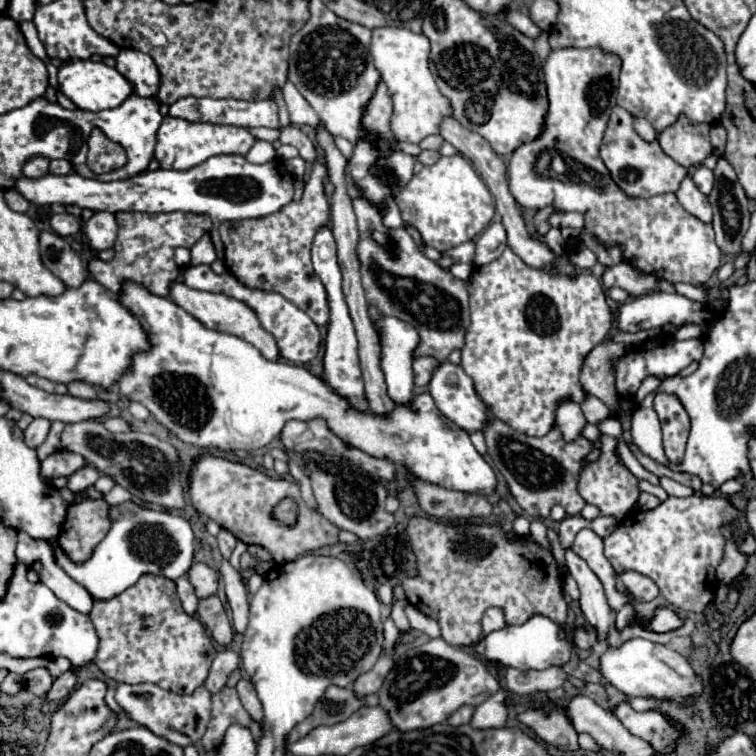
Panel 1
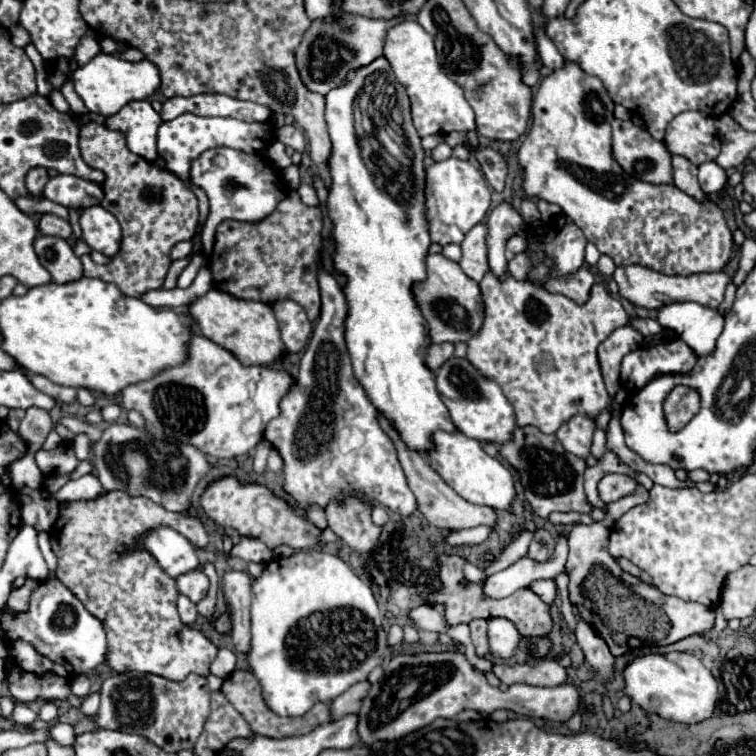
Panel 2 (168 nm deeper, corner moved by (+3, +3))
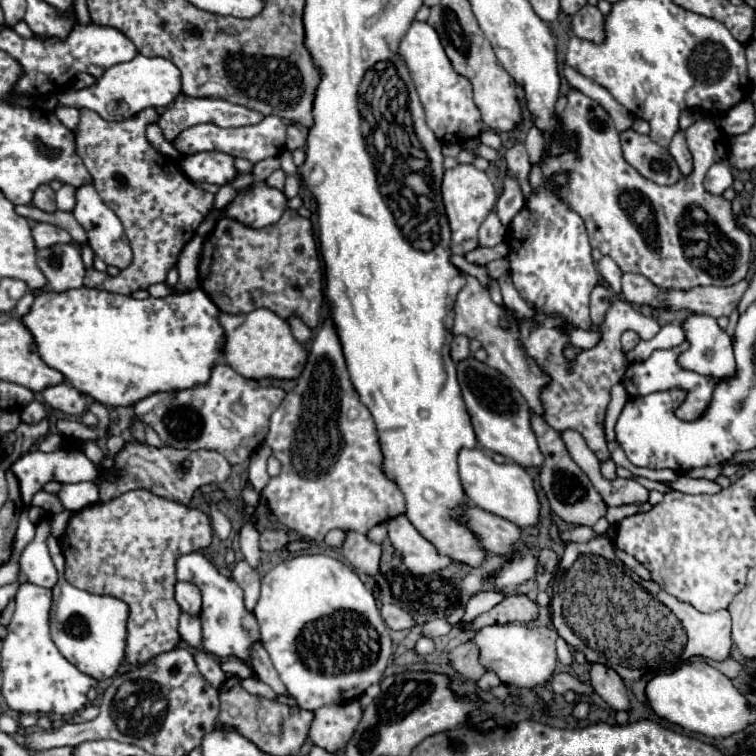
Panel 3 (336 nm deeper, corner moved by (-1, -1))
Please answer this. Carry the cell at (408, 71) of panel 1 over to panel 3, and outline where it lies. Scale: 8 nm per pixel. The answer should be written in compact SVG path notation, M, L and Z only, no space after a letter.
M413 21L399 43L399 55L405 59L409 67L411 79L425 109L427 125L441 143L465 143L467 139L481 135L483 121L479 109L473 103L471 83L453 71L451 61L447 59L439 35L433 27L421 21Z

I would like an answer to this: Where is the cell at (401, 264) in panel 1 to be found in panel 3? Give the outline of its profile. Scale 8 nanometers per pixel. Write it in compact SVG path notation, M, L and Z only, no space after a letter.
M461 273L461 275L463 275L463 279L467 283L457 293L457 299L455 299L455 305L453 305L453 311L455 311L455 323L453 323L453 329L451 329L453 335L465 335L469 339L481 341L483 349L489 355L489 367L501 371L517 387L517 391L521 391L521 395L529 403L531 411L537 413L537 415L541 415L543 409L541 409L541 403L539 403L539 393L549 383L549 377L529 357L525 357L525 351L519 345L517 327L511 325L511 329L507 329L507 331L501 329L499 319L505 315L503 307L499 307L499 305L495 305L491 301L489 291L475 277L471 277L467 273Z

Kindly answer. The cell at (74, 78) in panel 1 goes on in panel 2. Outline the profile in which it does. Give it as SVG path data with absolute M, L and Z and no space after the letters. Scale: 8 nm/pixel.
M99 53L87 65L75 69L71 73L71 79L75 83L75 91L79 93L87 109L91 113L105 115L105 117L119 113L131 101L141 101L141 99L155 95L161 85L159 69L155 63L147 59L131 63L131 61L121 59L119 55L107 55L107 53Z

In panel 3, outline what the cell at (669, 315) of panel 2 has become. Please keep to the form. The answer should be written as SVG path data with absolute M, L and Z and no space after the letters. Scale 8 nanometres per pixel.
M691 313L691 315L683 321L681 327L683 327L685 337L687 337L687 341L689 341L689 349L679 355L679 365L681 365L681 367L685 367L687 371L695 371L695 373L699 373L699 375L715 377L715 379L733 377L733 375L735 375L735 359L733 359L731 337L727 335L727 331L723 331L723 329L717 325L717 319L715 319L715 317Z

